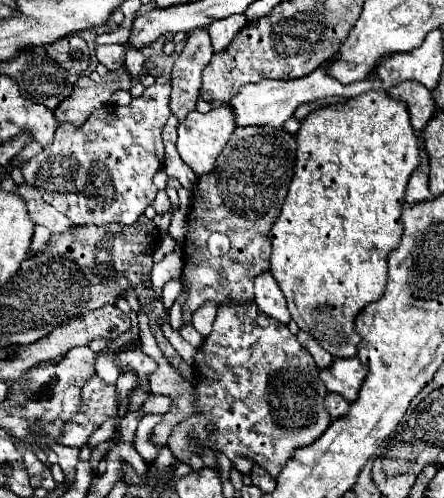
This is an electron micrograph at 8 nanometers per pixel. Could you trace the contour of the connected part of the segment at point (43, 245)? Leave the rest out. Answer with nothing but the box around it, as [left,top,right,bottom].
[31,225,51,255]

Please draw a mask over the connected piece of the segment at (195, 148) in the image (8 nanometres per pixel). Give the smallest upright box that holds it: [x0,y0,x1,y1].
[177,105,237,177]

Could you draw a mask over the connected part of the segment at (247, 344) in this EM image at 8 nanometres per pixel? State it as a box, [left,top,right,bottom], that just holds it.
[169,303,331,477]

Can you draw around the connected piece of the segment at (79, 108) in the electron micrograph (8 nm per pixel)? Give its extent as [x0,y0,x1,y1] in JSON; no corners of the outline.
[55,75,117,127]

